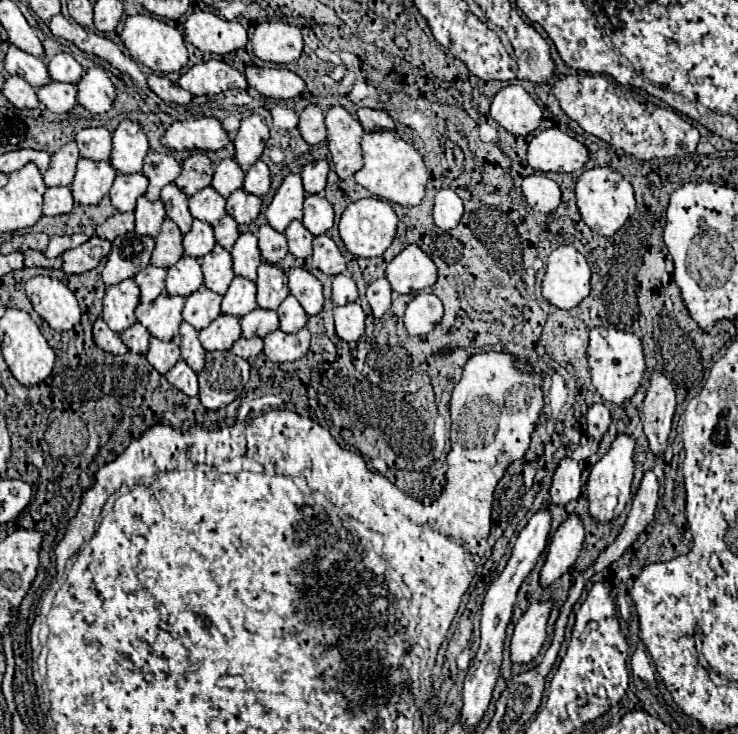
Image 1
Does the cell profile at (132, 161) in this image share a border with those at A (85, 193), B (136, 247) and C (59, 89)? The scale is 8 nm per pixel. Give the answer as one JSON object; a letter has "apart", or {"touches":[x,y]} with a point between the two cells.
{"A":{"touches":[113,166]},"B":"apart","C":"apart"}

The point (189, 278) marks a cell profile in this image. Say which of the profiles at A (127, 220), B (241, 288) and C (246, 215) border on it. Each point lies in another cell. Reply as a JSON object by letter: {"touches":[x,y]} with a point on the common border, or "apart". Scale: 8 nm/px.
{"A":"apart","B":"apart","C":"apart"}

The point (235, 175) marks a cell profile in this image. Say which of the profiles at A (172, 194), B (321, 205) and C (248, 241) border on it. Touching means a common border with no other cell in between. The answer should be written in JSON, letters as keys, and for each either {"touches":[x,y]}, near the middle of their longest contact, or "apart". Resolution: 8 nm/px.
{"A":"apart","B":"apart","C":"apart"}

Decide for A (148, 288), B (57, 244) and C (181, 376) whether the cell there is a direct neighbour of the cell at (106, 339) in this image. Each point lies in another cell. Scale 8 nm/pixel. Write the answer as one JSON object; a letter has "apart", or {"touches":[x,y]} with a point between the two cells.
{"A":"apart","B":"apart","C":"apart"}

